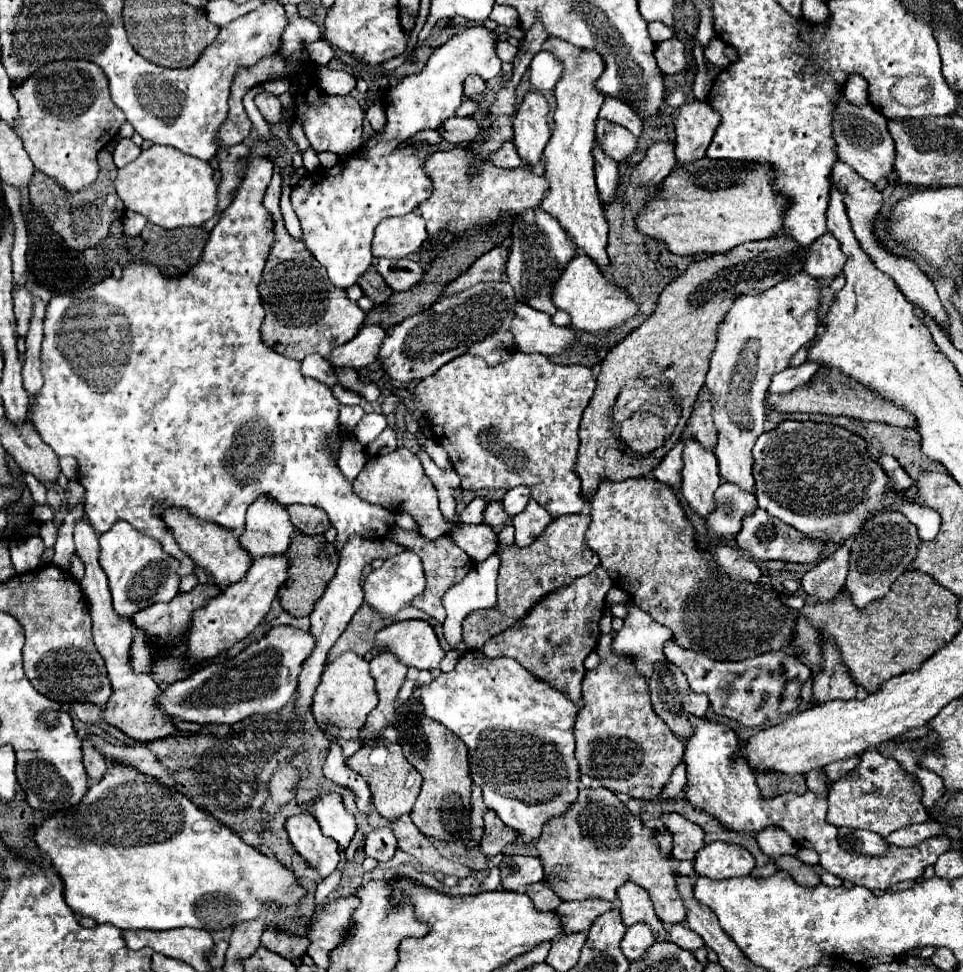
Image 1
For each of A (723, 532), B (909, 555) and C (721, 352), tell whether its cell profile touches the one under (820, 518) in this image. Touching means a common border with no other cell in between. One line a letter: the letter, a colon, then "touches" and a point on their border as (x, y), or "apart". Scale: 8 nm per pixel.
A: touches (755, 498)
B: touches (892, 511)
C: touches (753, 460)

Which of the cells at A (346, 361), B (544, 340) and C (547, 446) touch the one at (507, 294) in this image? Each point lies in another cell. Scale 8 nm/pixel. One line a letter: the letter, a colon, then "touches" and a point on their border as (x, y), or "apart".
A: touches (381, 344)
B: touches (510, 328)
C: touches (469, 354)

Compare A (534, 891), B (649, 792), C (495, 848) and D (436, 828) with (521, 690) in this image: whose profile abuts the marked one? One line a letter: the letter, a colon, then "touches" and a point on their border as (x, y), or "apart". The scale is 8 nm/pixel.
A: apart
B: touches (574, 741)
C: touches (504, 824)
D: touches (453, 734)

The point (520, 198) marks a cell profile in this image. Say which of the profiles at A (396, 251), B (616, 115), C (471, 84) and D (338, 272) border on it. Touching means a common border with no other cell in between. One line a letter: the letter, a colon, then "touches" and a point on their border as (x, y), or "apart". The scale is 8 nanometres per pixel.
A: touches (425, 222)
B: apart
C: apart
D: touches (431, 182)

